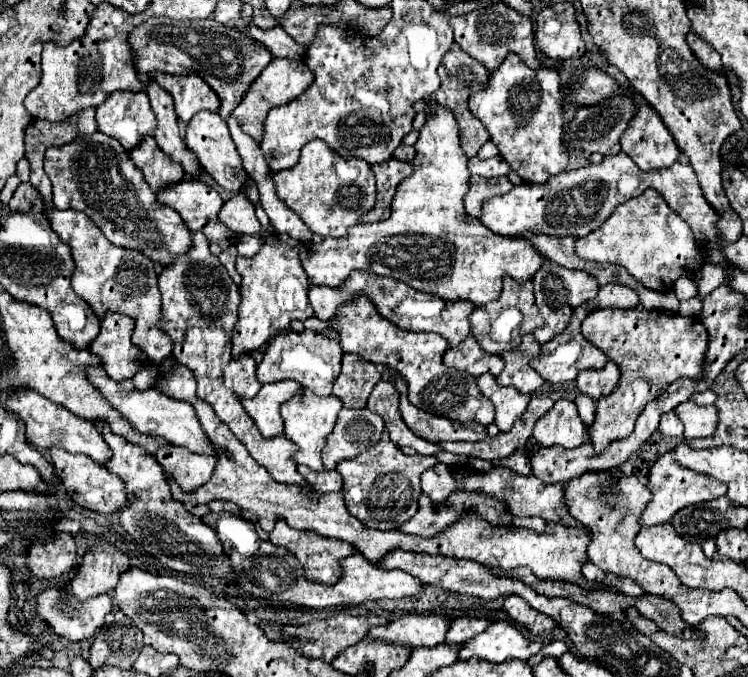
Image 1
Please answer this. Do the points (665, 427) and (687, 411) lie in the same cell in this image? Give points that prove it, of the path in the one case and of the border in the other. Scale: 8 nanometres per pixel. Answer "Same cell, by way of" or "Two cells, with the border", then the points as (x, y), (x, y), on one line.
Two cells, with the border (673, 411), (676, 413), (676, 416), (680, 418), (682, 424), (684, 425), (683, 436)

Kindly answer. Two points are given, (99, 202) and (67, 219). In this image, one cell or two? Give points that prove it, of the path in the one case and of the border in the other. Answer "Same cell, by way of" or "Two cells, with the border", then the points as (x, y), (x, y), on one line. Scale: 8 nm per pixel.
Two cells, with the border (55, 207), (58, 210), (81, 210), (92, 219), (92, 222), (114, 246), (139, 250), (139, 253), (145, 254), (152, 262)

